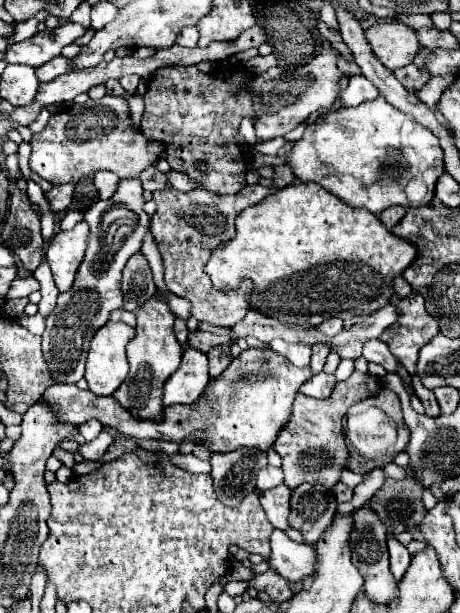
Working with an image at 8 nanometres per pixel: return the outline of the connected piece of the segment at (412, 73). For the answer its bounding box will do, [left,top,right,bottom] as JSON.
[394,64,430,90]

